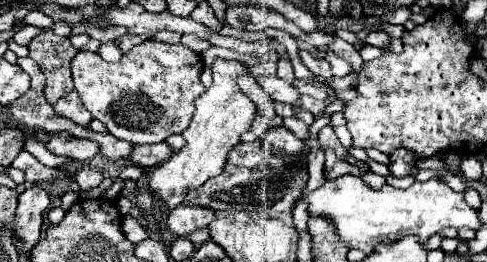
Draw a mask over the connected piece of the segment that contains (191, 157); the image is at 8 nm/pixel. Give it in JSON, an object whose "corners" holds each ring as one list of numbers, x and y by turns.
{"corners":[[215,58,211,70,213,70,213,84,201,96,195,98,193,122,183,132,183,138,187,140,185,148,175,152,161,166,157,166,149,178,149,186,155,192,159,192,159,196,165,200,169,208,179,206,189,188,197,188,209,178,219,176,219,172,227,162,229,150,241,142,241,134,247,132,257,118,255,104,237,86,237,78,249,74,249,66,237,60]]}

